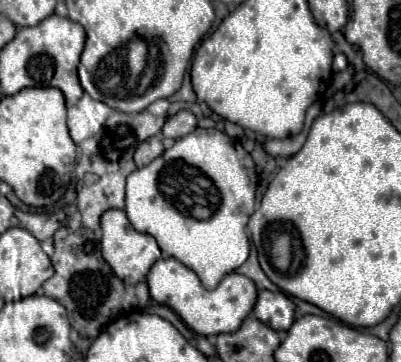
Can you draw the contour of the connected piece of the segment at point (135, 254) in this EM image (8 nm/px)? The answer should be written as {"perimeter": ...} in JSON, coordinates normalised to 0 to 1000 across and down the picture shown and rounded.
{"perimeter":[[[269,577],[269,588],[259,588],[259,599],[249,599],[254,610],[254,710],[269,721],[269,732],[279,738],[279,749],[314,782],[314,787],[339,787],[344,776],[359,776],[374,738],[404,710],[404,693],[389,671],[384,655],[344,644],[314,588],[304,577]]]}

